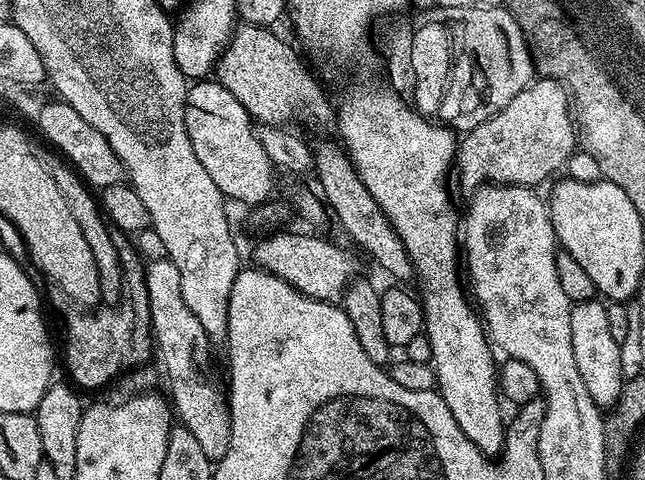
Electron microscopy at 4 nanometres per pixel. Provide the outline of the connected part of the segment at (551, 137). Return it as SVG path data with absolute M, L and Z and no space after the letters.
M536 78L498 114L463 133L454 168L460 171L460 184L467 190L487 183L540 186L551 172L565 167L577 148L578 129L568 89L559 80Z

